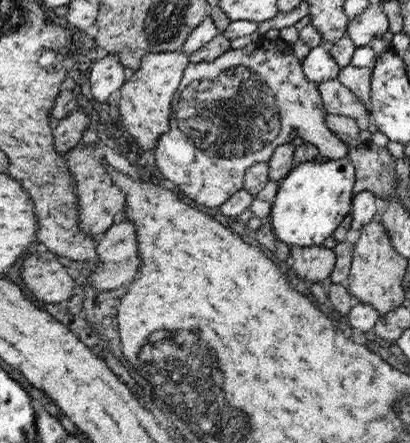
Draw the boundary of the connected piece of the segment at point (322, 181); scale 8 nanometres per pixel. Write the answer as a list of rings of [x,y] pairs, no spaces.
[[[346,159],[311,160],[300,162],[277,184],[269,211],[273,234],[287,246],[312,247],[320,245],[349,214],[354,182],[353,165]]]

